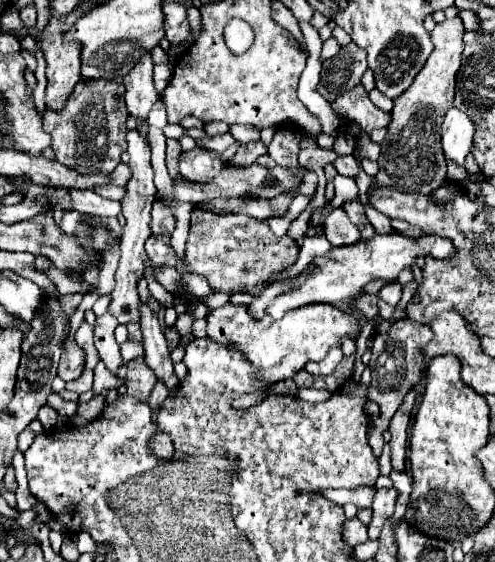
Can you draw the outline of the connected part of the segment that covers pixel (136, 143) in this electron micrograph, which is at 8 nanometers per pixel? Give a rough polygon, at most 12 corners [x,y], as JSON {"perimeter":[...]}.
{"perimeter":[[128,129],[132,171],[122,215],[120,261],[108,311],[120,325],[140,319],[154,171],[150,145]]}

